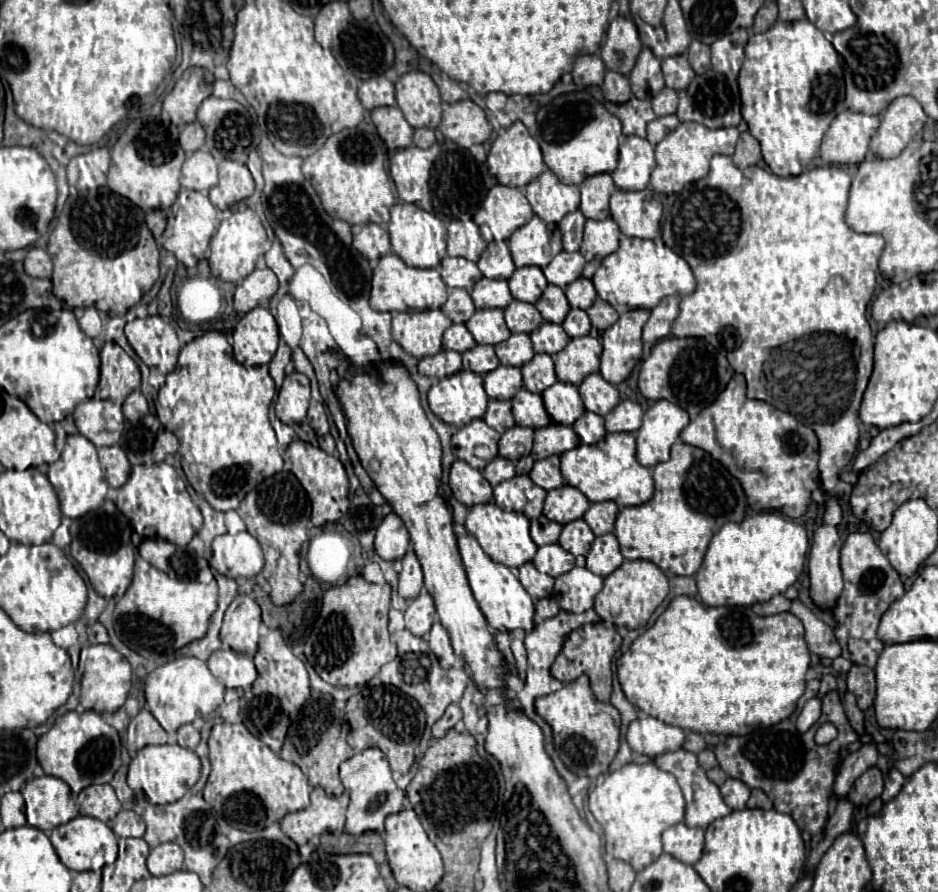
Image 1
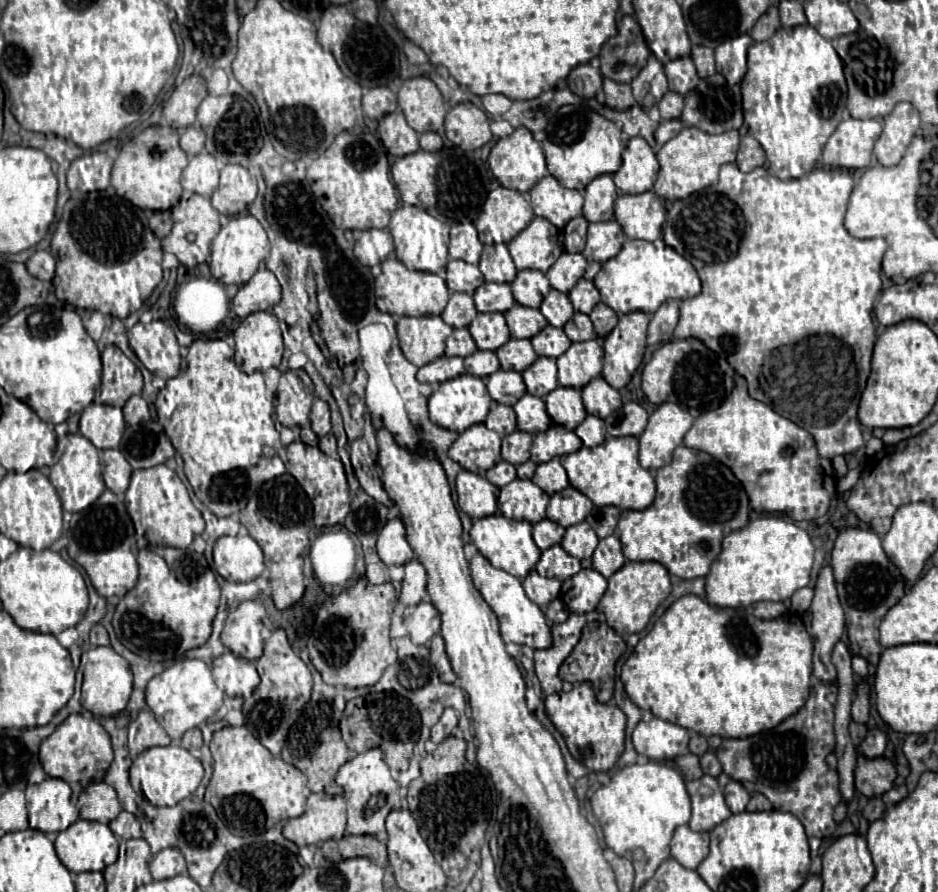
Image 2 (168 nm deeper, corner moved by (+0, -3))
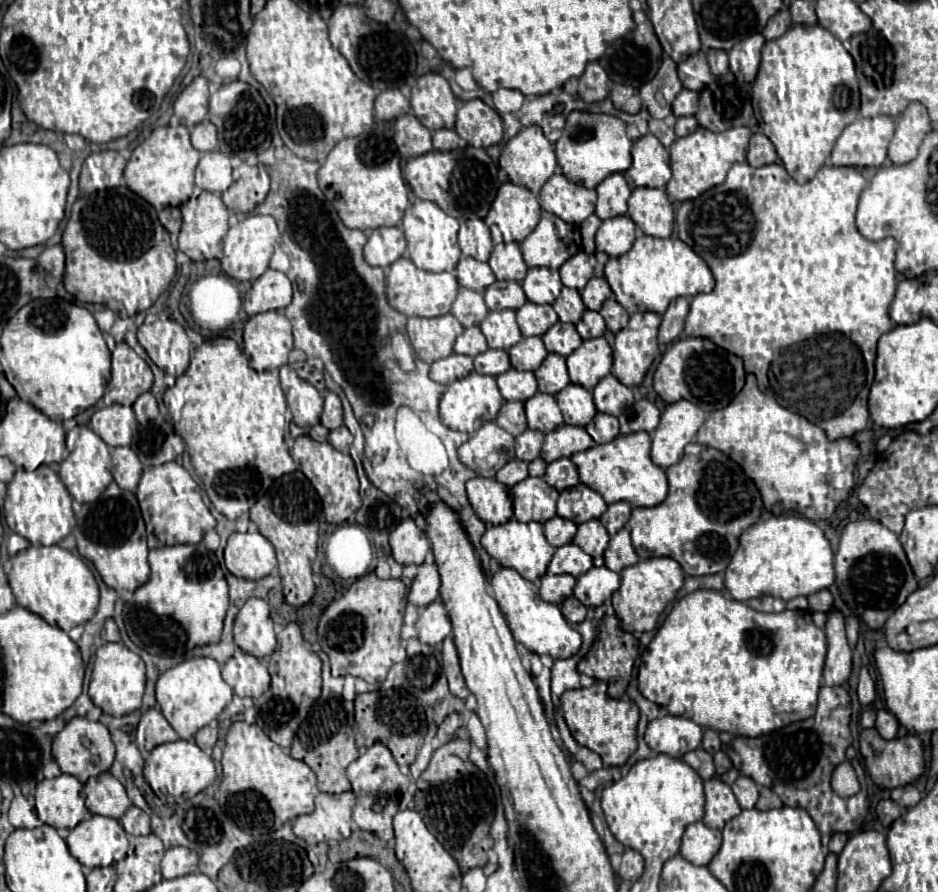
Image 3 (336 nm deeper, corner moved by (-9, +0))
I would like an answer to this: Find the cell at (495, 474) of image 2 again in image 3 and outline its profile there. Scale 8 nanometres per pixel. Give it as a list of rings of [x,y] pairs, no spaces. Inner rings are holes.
[[[518,459],[506,463],[506,465],[496,473],[496,481],[504,483],[506,487],[514,487],[518,481],[522,481],[522,479],[526,479],[526,477],[528,477],[528,463],[518,461]]]

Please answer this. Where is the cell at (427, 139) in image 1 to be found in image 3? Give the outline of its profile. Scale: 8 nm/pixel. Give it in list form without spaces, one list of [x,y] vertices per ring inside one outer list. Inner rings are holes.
[[[438,129],[438,131],[432,133],[432,143],[434,143],[434,149],[438,149],[438,151],[456,149],[458,147],[458,139],[460,137],[452,129]]]

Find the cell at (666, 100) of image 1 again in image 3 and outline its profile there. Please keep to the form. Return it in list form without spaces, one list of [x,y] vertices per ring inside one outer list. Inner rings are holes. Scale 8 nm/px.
[[[682,89],[678,93],[678,97],[674,99],[674,103],[672,103],[672,113],[676,117],[694,115],[696,109],[698,109],[698,93],[696,91],[690,91],[690,89]]]

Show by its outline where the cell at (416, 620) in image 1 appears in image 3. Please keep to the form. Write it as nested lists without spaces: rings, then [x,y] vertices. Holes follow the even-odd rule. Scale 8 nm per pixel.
[[[440,601],[426,605],[416,621],[416,629],[420,633],[418,639],[426,645],[436,645],[436,643],[444,641],[452,633],[450,617],[448,617],[444,605]]]

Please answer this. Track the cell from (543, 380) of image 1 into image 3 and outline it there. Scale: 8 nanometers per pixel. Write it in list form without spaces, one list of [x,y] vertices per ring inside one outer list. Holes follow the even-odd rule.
[[[550,353],[542,361],[542,365],[534,371],[534,375],[538,379],[538,391],[550,395],[556,395],[560,389],[564,389],[570,383],[566,371],[566,359],[556,353]]]

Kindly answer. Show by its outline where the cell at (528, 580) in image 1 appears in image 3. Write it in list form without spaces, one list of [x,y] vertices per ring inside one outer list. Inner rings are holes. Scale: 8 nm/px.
[[[546,573],[540,579],[540,597],[548,603],[560,605],[566,597],[572,595],[572,589],[576,585],[576,579],[570,575],[554,575]]]

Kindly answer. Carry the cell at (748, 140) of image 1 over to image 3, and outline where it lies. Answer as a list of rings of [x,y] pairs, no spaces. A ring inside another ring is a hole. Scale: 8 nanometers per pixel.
[[[754,133],[750,137],[750,149],[748,149],[748,163],[752,167],[762,167],[776,161],[776,149],[772,141],[764,133]]]

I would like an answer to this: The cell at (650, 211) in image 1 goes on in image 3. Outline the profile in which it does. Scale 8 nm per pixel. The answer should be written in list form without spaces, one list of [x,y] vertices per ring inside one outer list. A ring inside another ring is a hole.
[[[638,187],[628,201],[628,217],[636,227],[652,237],[670,237],[674,227],[674,207],[662,187]]]

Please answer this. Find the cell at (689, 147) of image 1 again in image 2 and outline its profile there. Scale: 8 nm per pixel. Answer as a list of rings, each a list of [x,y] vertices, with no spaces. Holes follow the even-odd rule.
[[[683,128],[675,138],[661,146],[657,152],[657,160],[661,164],[659,178],[655,182],[655,194],[665,200],[681,200],[693,192],[699,192],[707,186],[717,184],[719,168],[727,162],[735,162],[735,154],[739,148],[739,132],[729,130],[719,136],[707,134],[699,128]]]

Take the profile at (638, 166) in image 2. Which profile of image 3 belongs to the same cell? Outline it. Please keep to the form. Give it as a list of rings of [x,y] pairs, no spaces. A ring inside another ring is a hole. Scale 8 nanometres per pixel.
[[[642,135],[638,141],[634,141],[632,165],[624,177],[632,189],[666,187],[670,179],[668,149],[654,135]]]

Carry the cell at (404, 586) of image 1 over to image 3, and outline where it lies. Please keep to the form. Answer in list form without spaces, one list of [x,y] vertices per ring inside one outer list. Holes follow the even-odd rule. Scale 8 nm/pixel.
[[[422,563],[418,565],[418,575],[412,581],[408,601],[416,607],[426,607],[428,603],[432,603],[438,597],[438,589],[440,589],[438,567],[434,563],[432,565]]]

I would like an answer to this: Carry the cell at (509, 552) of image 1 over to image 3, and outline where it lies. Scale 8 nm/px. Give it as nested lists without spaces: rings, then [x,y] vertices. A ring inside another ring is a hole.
[[[510,519],[510,521],[502,523],[502,525],[488,525],[486,533],[482,535],[482,547],[502,567],[516,569],[528,581],[540,579],[546,573],[548,563],[550,563],[550,559],[554,555],[554,547],[548,545],[548,541],[544,537],[544,531],[542,531],[542,525],[536,523],[536,521],[520,523],[516,519]]]

